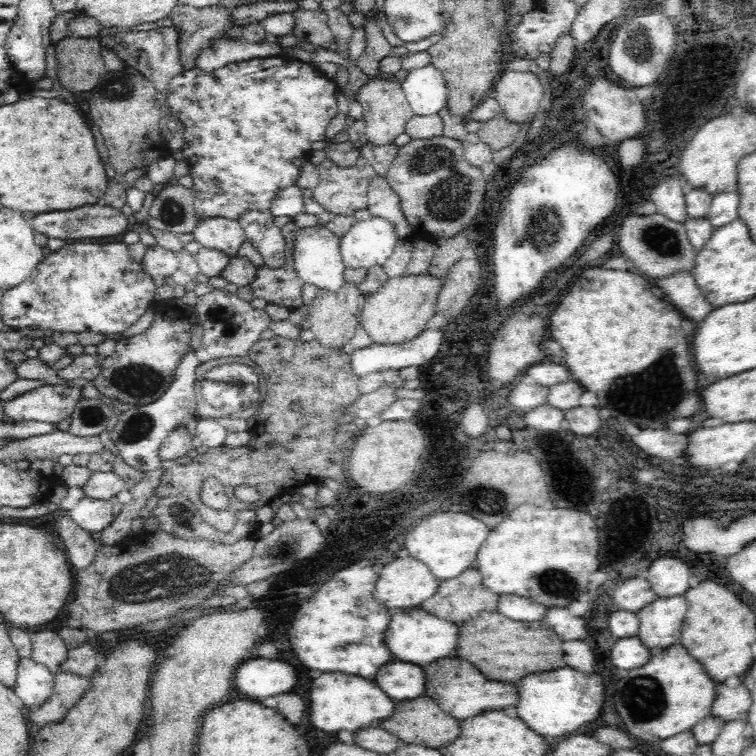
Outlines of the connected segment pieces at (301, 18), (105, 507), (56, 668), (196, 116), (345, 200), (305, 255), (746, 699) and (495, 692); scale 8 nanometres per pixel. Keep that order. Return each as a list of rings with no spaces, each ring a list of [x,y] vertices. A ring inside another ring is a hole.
[[[297,9],[293,14],[293,34],[299,42],[307,42],[316,48],[324,48],[333,41],[333,34],[327,24],[327,16],[320,10]]]
[[[85,496],[68,513],[69,517],[88,532],[102,532],[115,519],[110,501],[94,500]]]
[[[41,628],[30,634],[32,639],[32,656],[30,659],[46,666],[54,674],[60,673],[60,666],[68,656],[68,647],[64,639],[55,630]]]
[[[283,55],[232,62],[212,72],[204,72],[204,70],[197,67],[193,67],[190,70],[184,69],[180,74],[176,74],[167,86],[166,104],[168,104],[170,108],[169,114],[176,115],[176,118],[178,118],[185,127],[184,144],[182,144],[181,150],[190,165],[189,175],[193,179],[192,190],[195,194],[193,207],[196,216],[199,220],[202,220],[202,218],[216,217],[237,220],[245,230],[247,241],[251,242],[252,245],[256,247],[256,250],[260,251],[260,255],[264,257],[264,265],[270,267],[270,269],[284,267],[286,262],[284,235],[280,228],[274,225],[275,216],[270,212],[270,204],[272,204],[272,200],[276,198],[276,194],[278,194],[282,188],[296,184],[296,180],[298,180],[300,172],[302,172],[302,164],[305,163],[305,160],[309,159],[313,152],[312,142],[325,139],[325,131],[328,124],[332,121],[332,118],[338,114],[339,90],[340,88],[336,85],[335,81],[322,75],[313,64],[302,62],[297,57],[294,60],[286,60]],[[274,96],[276,96],[276,100],[278,100],[282,106],[274,106]]]
[[[326,157],[316,167],[320,180],[312,189],[313,200],[320,203],[325,210],[336,215],[353,216],[356,210],[368,208],[368,186],[377,173],[366,157],[358,157],[354,166],[338,166]]]
[[[310,226],[298,230],[294,240],[294,269],[303,284],[313,284],[328,292],[338,292],[345,284],[344,265],[340,252],[340,237],[325,226]]]
[[[734,675],[716,686],[716,698],[710,715],[724,719],[724,722],[742,719],[752,702],[750,691],[744,686],[741,675]]]
[[[444,658],[428,664],[426,668],[426,694],[432,696],[438,706],[452,714],[454,718],[472,718],[488,710],[504,710],[508,706],[518,704],[518,688],[508,682],[492,682],[488,680],[474,664],[460,658]]]

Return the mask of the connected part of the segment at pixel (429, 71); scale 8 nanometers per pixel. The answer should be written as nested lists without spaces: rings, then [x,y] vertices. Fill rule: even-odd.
[[[430,64],[408,72],[401,85],[414,115],[432,116],[447,107],[446,79],[437,68]]]

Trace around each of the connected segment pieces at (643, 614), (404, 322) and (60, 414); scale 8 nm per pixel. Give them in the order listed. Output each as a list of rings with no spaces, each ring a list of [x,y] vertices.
[[[684,595],[657,597],[637,612],[640,629],[636,635],[650,651],[668,648],[679,642],[687,610],[688,601]]]
[[[404,275],[389,280],[372,295],[366,296],[360,306],[359,326],[372,339],[373,344],[404,344],[427,329],[428,321],[436,312],[436,304],[444,280],[437,276]]]
[[[44,384],[3,403],[4,413],[14,421],[32,420],[58,424],[68,418],[81,399],[82,388]]]

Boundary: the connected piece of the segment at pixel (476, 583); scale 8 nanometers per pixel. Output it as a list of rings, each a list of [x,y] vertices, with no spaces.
[[[476,566],[464,570],[460,576],[440,582],[436,594],[424,600],[420,608],[438,618],[462,624],[478,618],[480,612],[494,612],[498,594],[482,584],[482,573]]]

